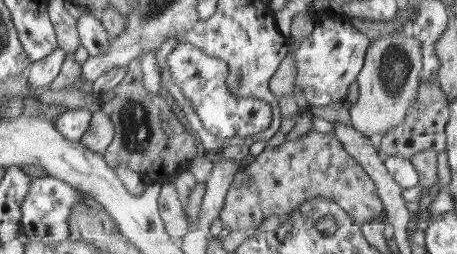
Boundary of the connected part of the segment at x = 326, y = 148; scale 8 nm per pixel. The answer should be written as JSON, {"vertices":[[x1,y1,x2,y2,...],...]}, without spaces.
{"vertices":[[311,129,295,141,285,140,275,148,267,146,252,163,243,167,229,189,220,220,229,231,254,232,265,218,273,215,285,218,313,198,334,200,360,225,385,214,375,181,360,161,346,151,335,134]]}

